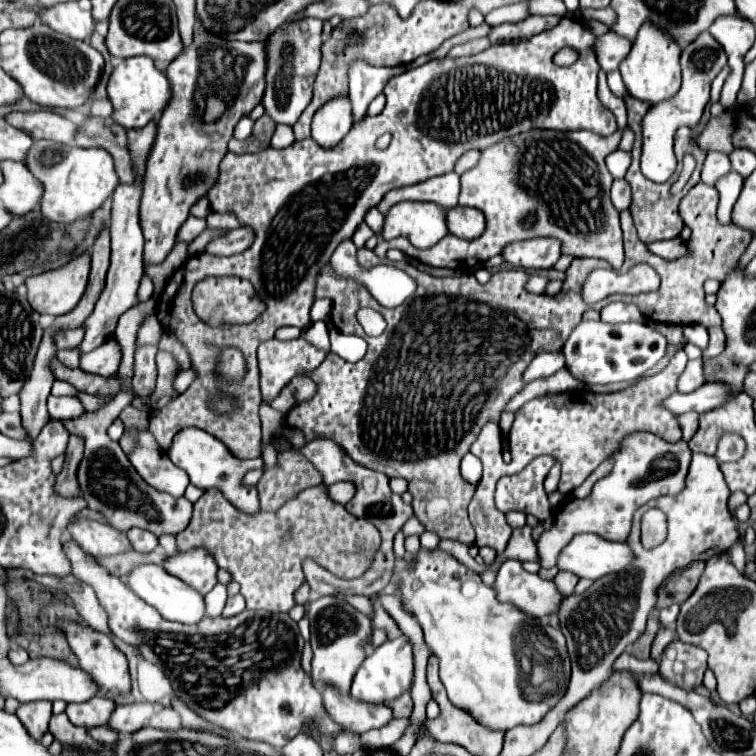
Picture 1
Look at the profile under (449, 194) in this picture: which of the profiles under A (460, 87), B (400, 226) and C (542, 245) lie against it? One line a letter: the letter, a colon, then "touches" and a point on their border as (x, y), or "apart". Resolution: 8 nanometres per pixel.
A: touches (413, 183)
B: touches (415, 200)
C: apart

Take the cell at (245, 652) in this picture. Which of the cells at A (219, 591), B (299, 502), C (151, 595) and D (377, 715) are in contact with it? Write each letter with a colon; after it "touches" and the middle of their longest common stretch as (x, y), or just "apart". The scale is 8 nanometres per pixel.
A: touches (213, 616)
B: touches (266, 610)
C: touches (158, 611)
D: touches (327, 712)

